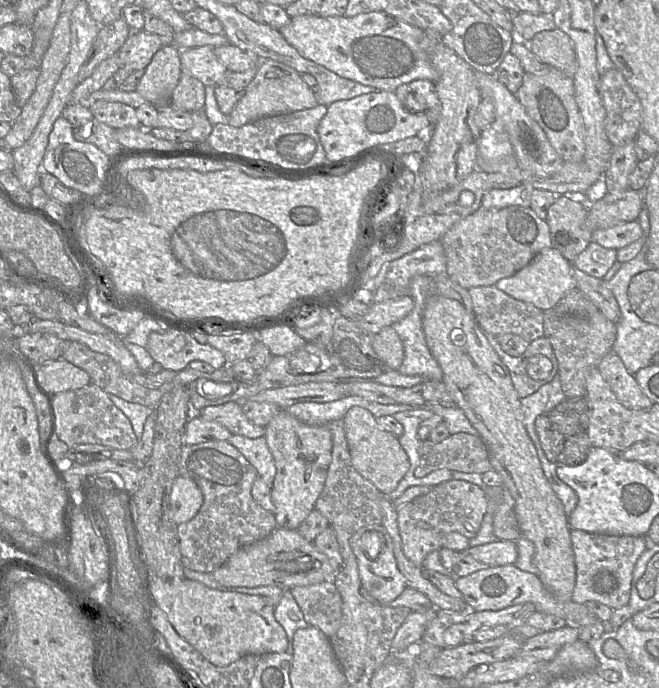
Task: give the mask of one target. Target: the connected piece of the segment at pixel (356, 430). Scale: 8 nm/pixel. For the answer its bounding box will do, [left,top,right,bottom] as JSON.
[343,406,409,495]

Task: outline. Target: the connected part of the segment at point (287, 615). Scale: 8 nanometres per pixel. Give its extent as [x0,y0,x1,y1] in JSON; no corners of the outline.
[274,590,309,654]

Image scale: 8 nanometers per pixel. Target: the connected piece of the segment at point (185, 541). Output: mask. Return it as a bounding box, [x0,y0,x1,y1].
[177,440,277,573]

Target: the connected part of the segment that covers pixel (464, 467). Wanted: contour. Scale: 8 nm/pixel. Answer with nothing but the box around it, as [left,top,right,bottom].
[414,432,492,478]

